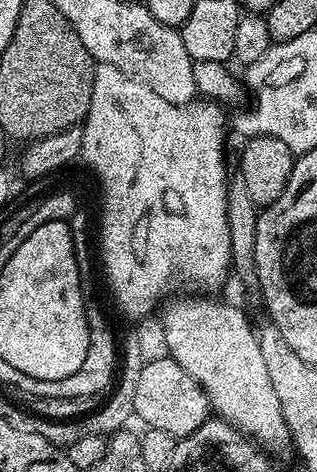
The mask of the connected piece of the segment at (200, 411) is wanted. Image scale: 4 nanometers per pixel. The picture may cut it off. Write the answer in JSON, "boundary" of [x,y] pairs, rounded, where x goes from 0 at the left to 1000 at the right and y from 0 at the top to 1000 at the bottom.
{"boundary":[[[536,756],[511,758],[467,758],[454,767],[420,841],[423,886],[442,888],[464,905],[511,909],[562,934],[634,909],[640,894],[669,877],[666,852],[647,841],[634,816],[621,816],[621,807],[609,807],[558,765]]]}

